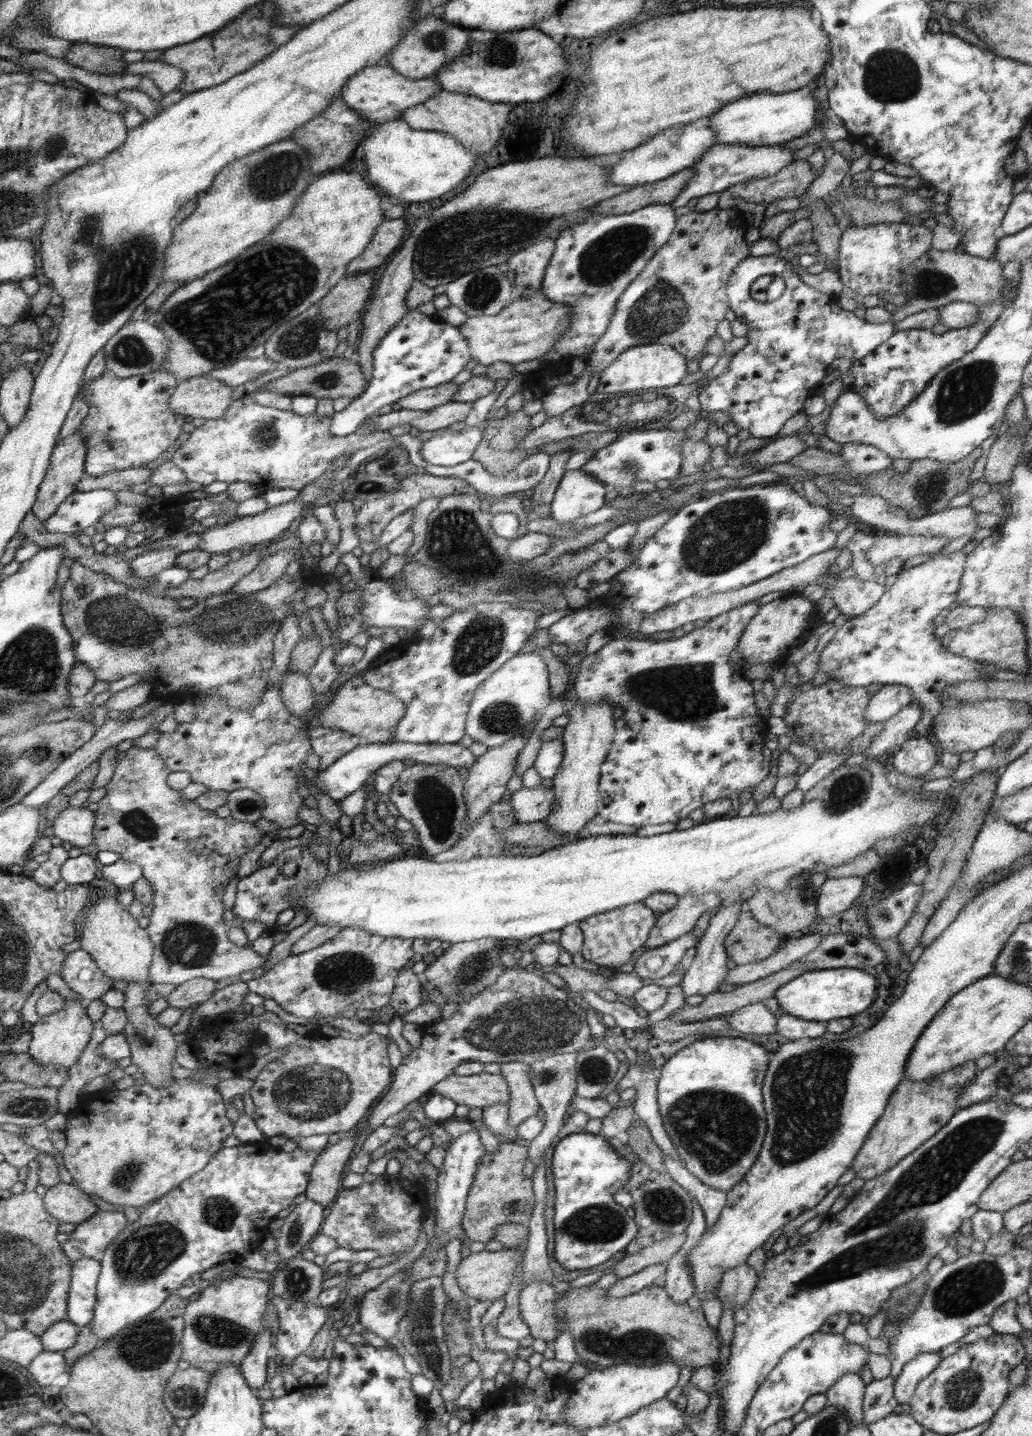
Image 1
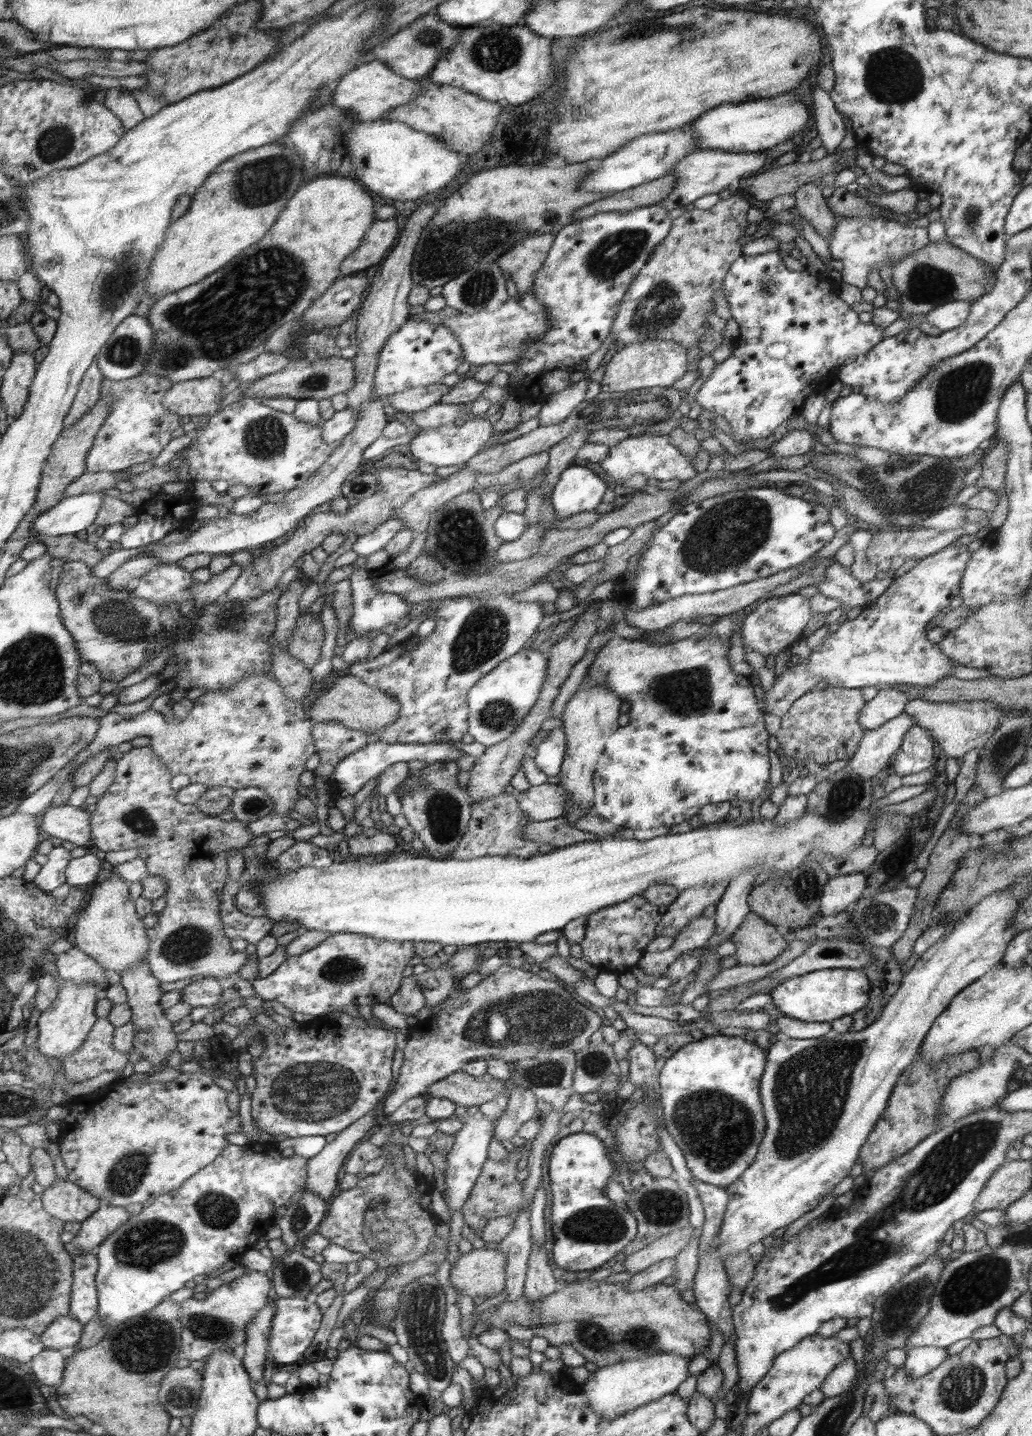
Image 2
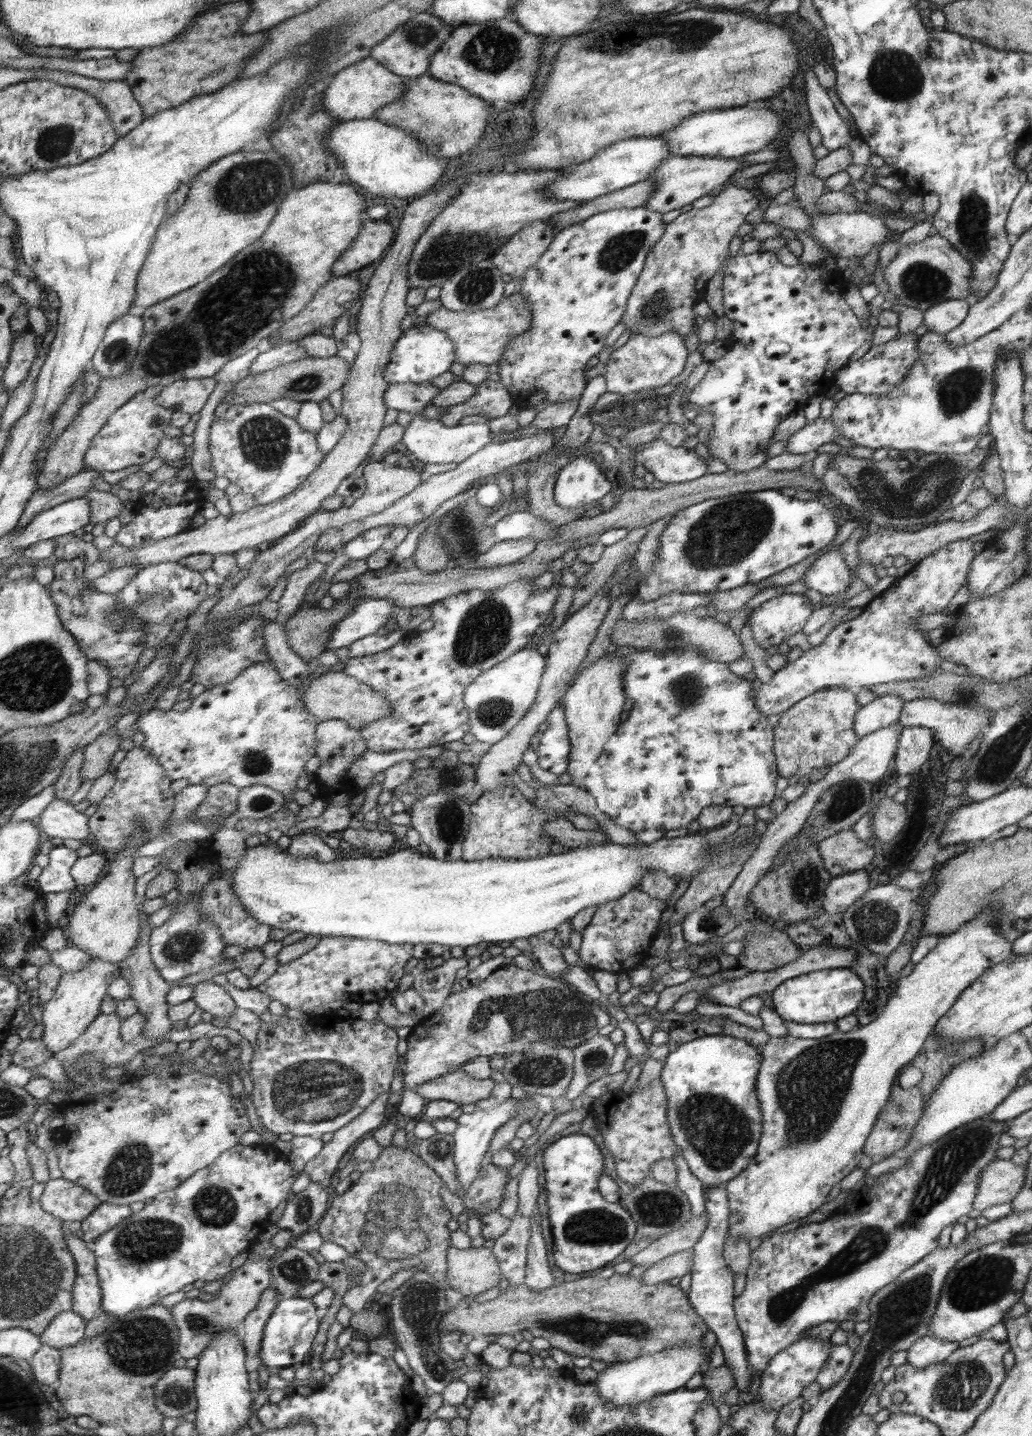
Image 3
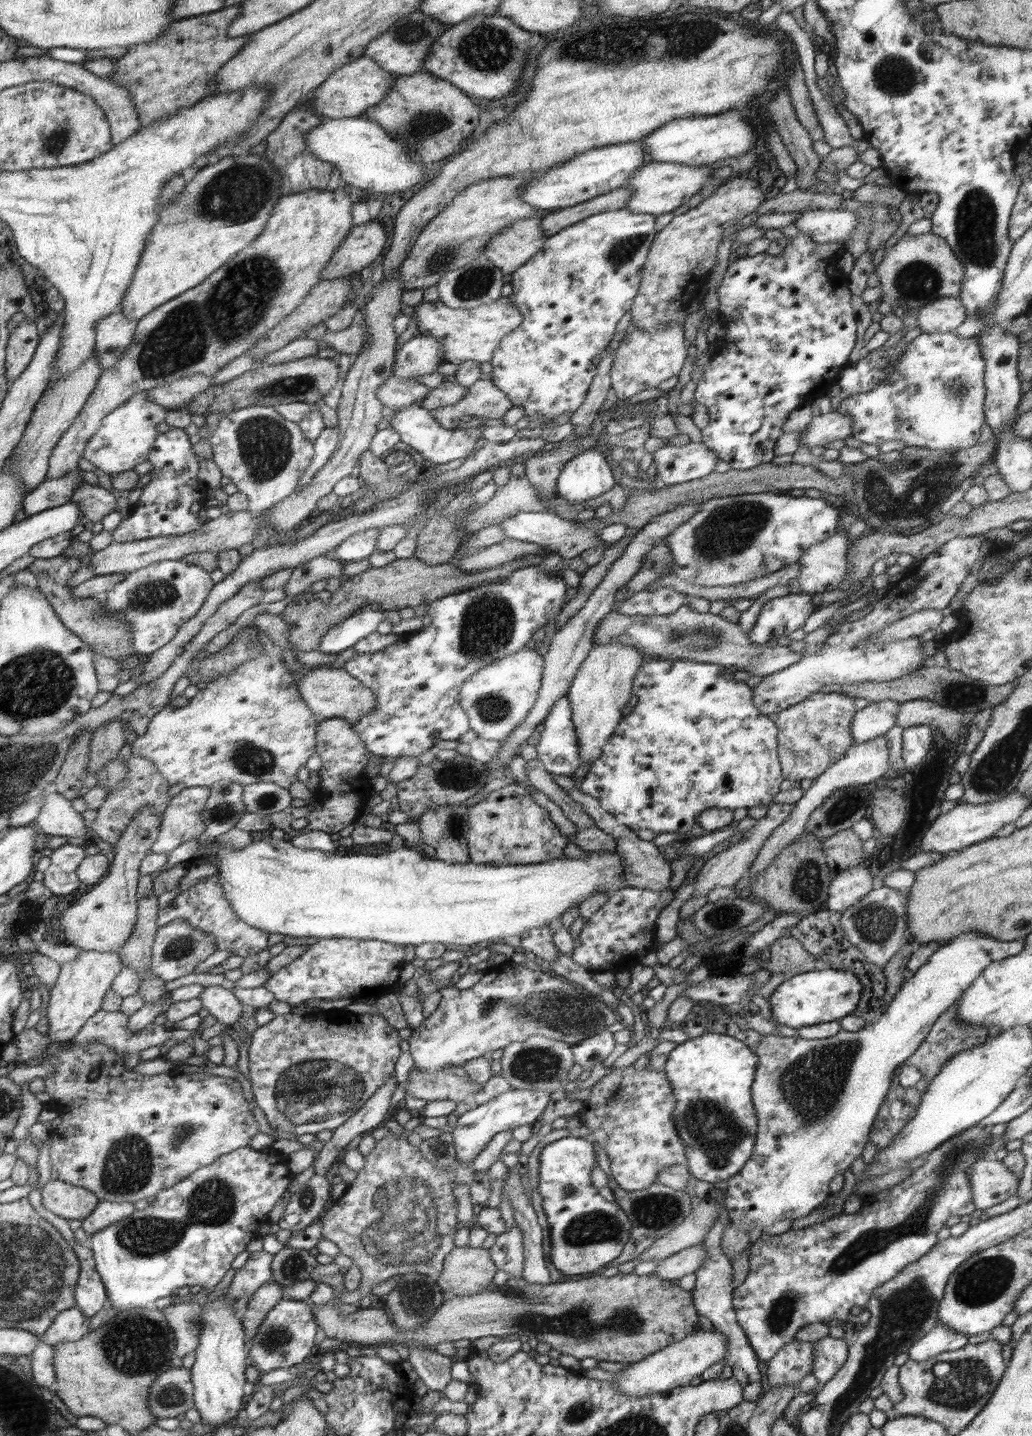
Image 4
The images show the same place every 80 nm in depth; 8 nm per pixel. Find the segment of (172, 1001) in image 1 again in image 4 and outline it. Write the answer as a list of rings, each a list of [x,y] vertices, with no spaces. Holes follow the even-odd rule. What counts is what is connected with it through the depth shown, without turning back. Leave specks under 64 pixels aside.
[[[210,986],[200,994],[202,1008],[216,1017],[218,1022],[231,1026],[242,1016],[246,1007],[243,1006],[232,991],[222,986]]]

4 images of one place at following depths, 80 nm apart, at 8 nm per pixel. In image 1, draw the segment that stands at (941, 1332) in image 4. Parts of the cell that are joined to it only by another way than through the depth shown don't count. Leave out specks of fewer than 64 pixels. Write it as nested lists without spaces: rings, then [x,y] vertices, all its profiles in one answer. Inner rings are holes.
[[[940,1351],[925,1352],[902,1367],[901,1373],[895,1378],[893,1391],[899,1406],[908,1403],[918,1383],[932,1373],[942,1359]]]

